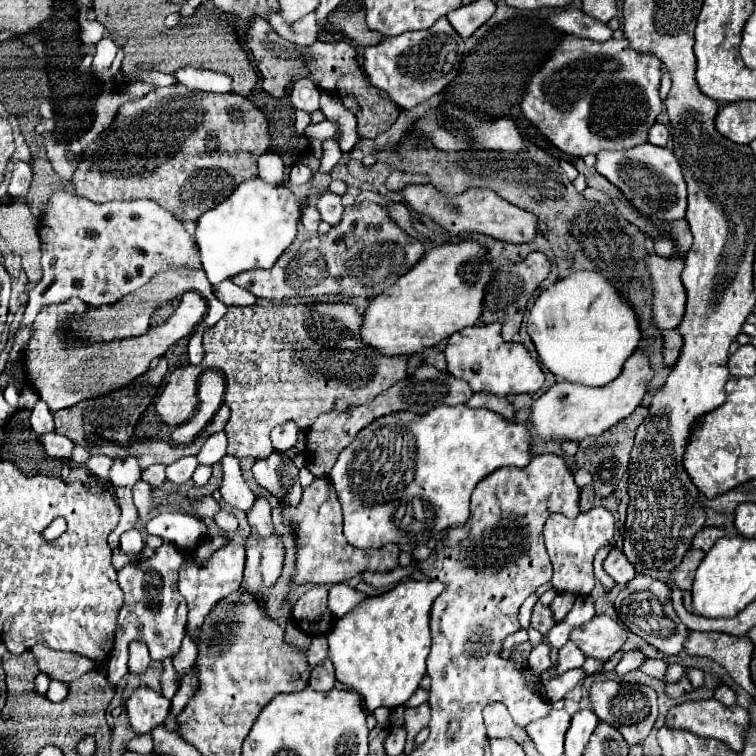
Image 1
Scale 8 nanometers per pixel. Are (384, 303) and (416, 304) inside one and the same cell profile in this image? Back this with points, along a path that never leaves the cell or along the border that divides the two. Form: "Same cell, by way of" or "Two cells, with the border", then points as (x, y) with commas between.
Same cell, by way of (400, 301)

